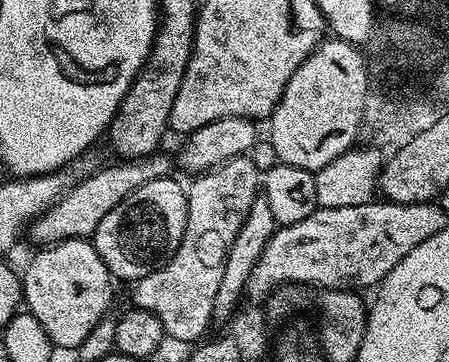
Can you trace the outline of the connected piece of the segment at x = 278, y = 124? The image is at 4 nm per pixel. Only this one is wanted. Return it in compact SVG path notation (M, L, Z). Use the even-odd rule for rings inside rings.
M326 39L312 55L308 55L308 59L304 59L296 75L292 75L284 95L278 100L278 106L268 118L268 140L281 164L317 171L332 163L358 141L358 129L361 127L366 91L371 76L368 70L366 71L365 59L358 53L361 53L359 46L351 45L348 41Z

